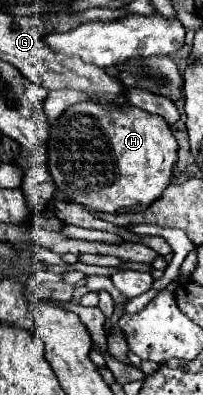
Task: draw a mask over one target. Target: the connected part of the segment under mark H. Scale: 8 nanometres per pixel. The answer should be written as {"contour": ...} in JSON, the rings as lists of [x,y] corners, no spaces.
{"contour":[[[93,100],[69,106],[49,130],[49,172],[57,190],[99,212],[141,212],[169,186],[177,142],[169,124],[131,104],[111,110]]]}

